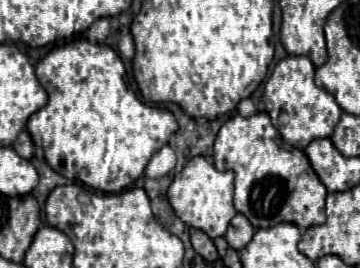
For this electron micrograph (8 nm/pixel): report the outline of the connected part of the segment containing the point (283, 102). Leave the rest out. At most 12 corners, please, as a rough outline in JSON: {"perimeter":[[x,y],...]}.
{"perimeter":[[309,57],[275,65],[265,111],[283,139],[305,149],[331,137],[343,113],[315,85]]}

